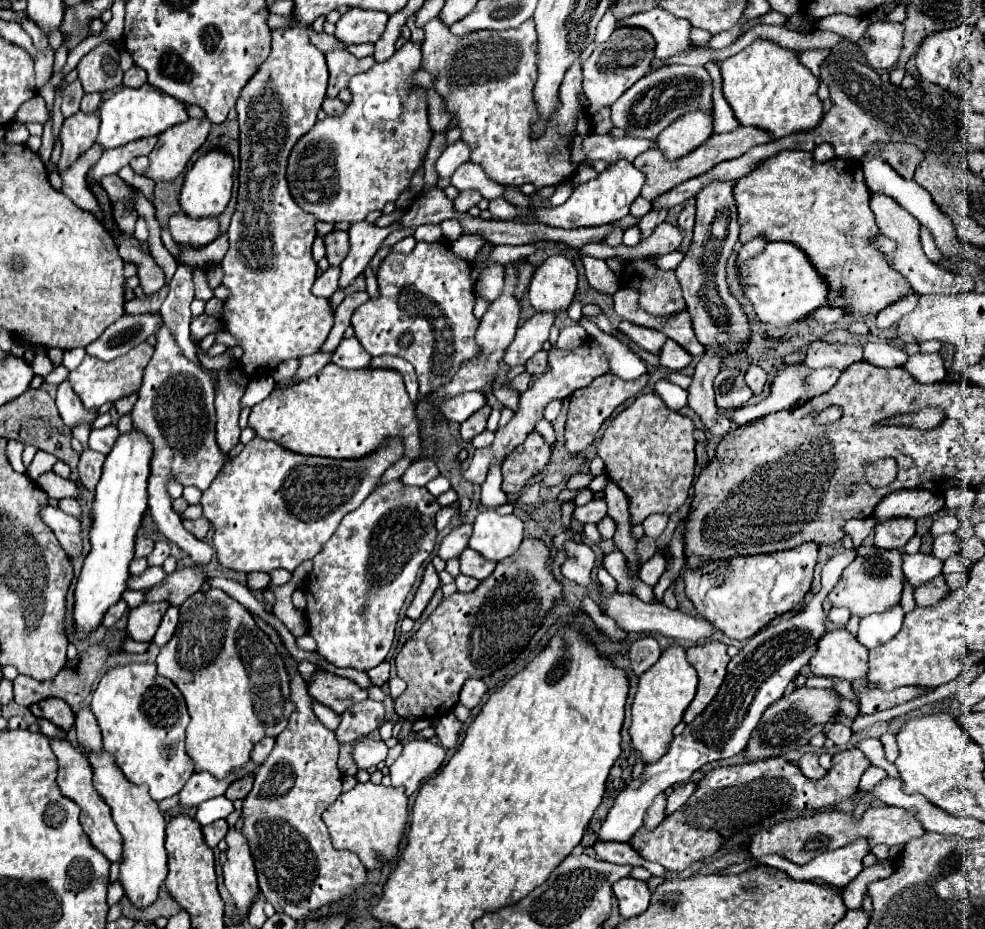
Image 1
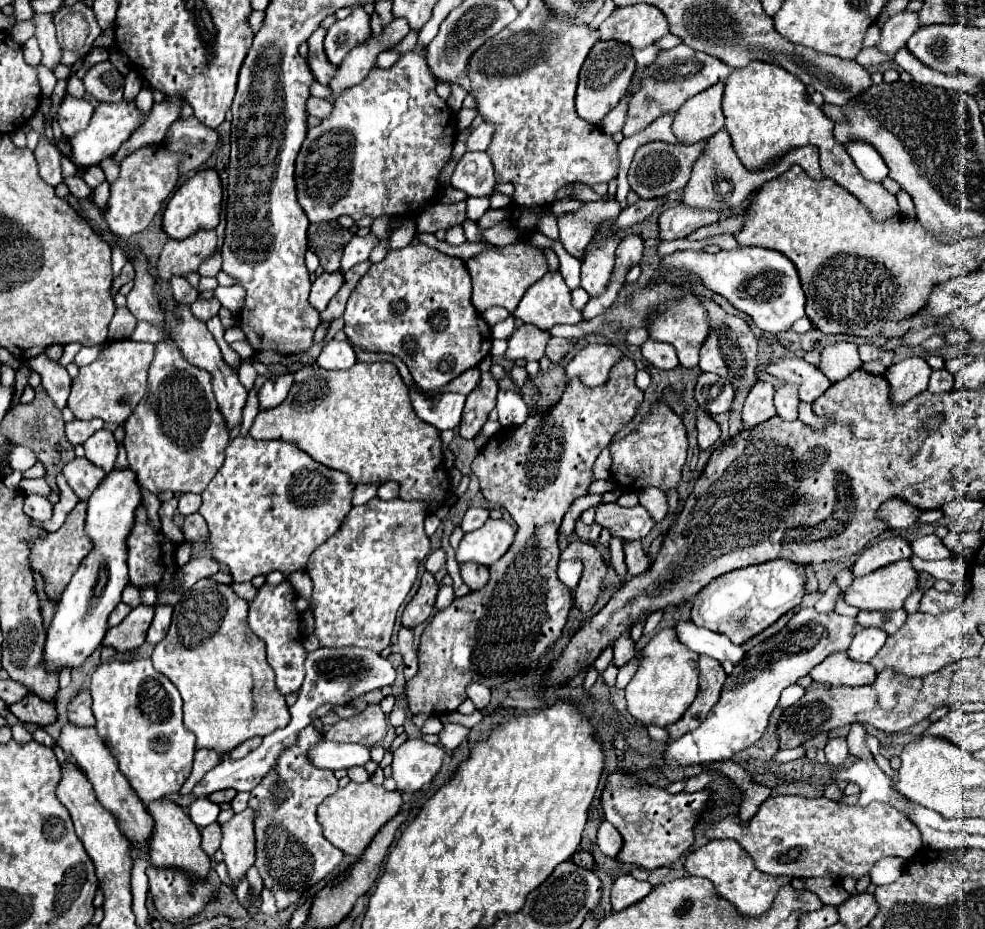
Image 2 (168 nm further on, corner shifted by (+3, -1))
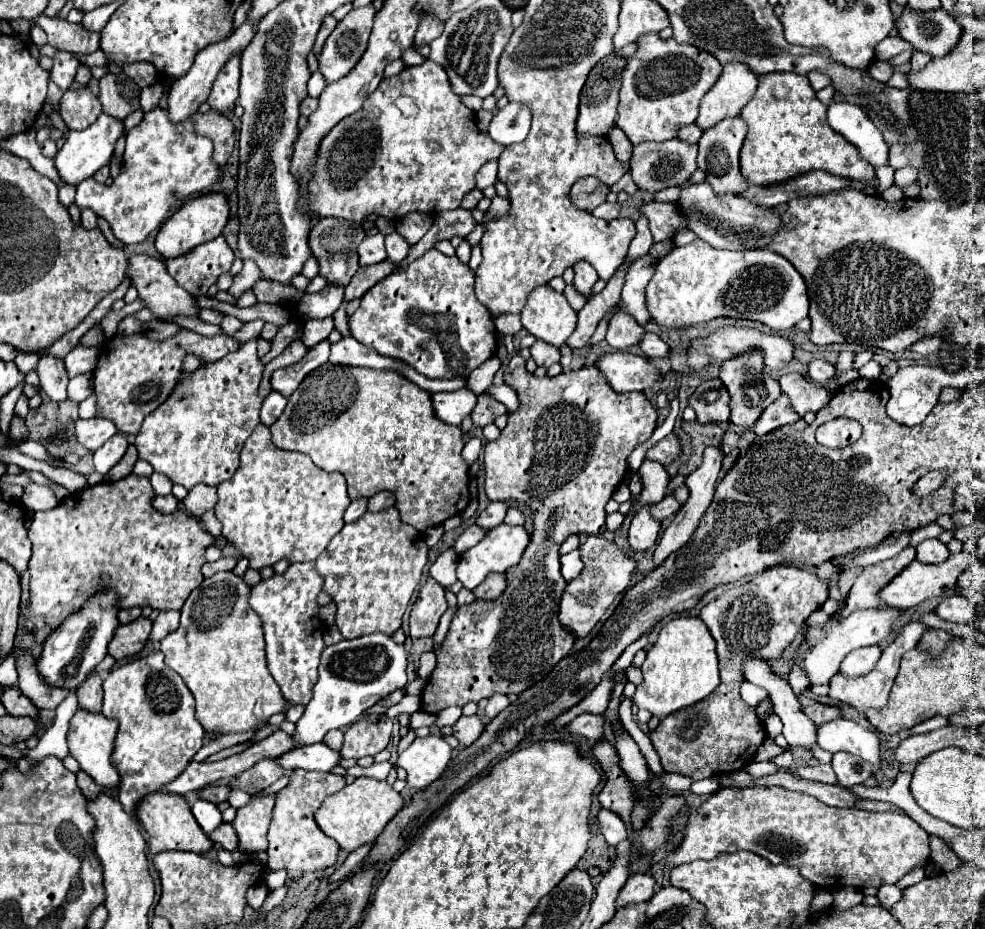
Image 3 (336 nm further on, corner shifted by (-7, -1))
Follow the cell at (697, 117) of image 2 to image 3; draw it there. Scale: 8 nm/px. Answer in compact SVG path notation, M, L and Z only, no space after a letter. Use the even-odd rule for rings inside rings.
M745 63L723 65L721 77L701 101L699 117L695 123L701 129L709 129L711 125L717 125L721 117L737 115L741 107L753 97L757 83L757 75Z

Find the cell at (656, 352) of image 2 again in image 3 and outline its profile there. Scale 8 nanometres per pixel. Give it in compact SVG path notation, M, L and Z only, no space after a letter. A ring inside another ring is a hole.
M645 333L641 343L639 343L639 349L643 351L643 355L647 357L667 357L669 355L669 347L655 335L655 333Z

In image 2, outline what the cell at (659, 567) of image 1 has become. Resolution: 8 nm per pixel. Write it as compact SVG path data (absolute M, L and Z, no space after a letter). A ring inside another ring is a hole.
M627 541L625 543L625 563L627 563L629 577L637 577L637 575L643 575L649 571L651 559L643 551L641 541Z

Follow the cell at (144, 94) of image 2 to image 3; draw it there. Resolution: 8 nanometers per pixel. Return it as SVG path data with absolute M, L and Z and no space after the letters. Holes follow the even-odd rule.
M155 107L127 133L121 173L113 179L113 185L95 183L93 177L79 183L75 205L103 217L123 245L141 243L141 239L167 221L185 201L197 193L205 195L221 179L221 169L213 161L211 139L195 133L193 117L173 123L167 117L167 109Z

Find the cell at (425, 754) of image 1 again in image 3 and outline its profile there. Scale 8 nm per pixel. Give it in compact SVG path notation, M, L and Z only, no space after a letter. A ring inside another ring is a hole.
M441 735L417 737L401 755L397 765L407 771L407 785L425 789L441 777L451 759L451 745Z

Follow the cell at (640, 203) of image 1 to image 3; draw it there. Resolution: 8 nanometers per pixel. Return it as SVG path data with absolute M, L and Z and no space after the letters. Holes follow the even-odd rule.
M627 171L616 184L610 187L610 191L612 192L619 193L621 191L625 191L630 196L634 196L638 190L638 187L632 180L630 171Z

